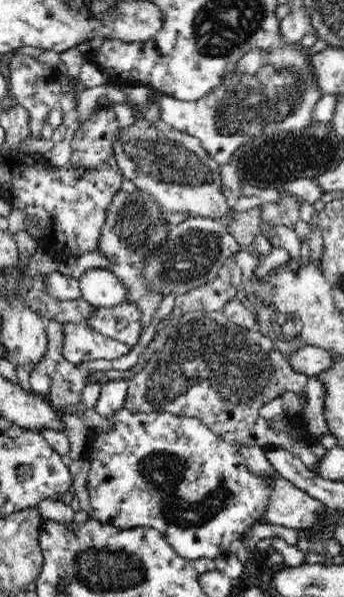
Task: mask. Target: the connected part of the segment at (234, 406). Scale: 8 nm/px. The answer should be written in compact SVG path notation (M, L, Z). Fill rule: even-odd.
M195 311L185 315L177 325L167 330L167 347L159 356L146 363L139 374L128 381L124 407L130 413L169 413L177 417L201 420L217 437L235 447L264 446L265 443L282 446L297 456L307 467L314 468L318 457L301 446L293 445L293 439L285 433L274 433L260 416L260 409L285 391L296 394L305 389L309 375L297 373L288 362L285 353L273 344L273 336L262 335L252 327L244 328L233 323L223 311Z

